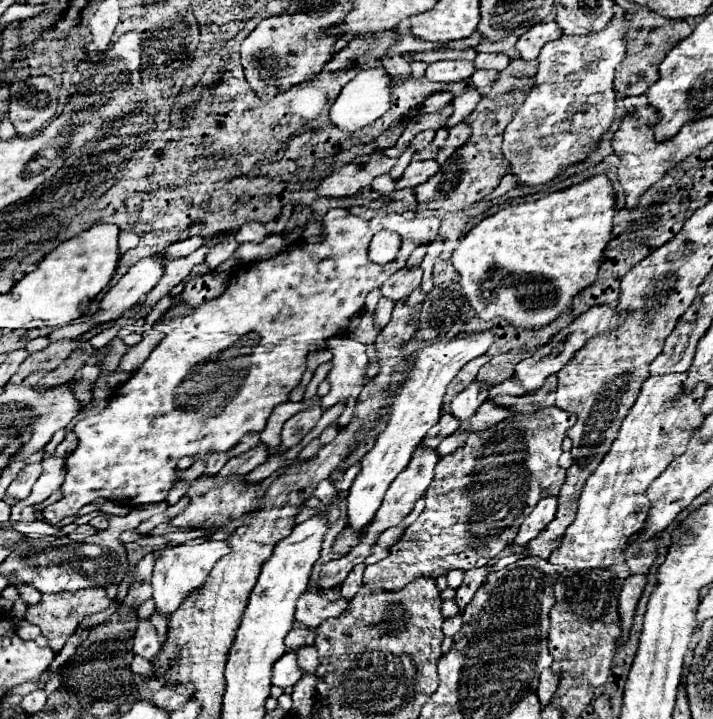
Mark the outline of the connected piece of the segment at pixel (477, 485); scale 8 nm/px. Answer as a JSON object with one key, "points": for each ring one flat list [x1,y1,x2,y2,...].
{"points":[[550,406,532,414,512,414,490,430,470,434,468,448,456,452,456,462,452,456,440,458,436,476,424,494,424,512,390,548,388,558,366,566,364,584,370,590,396,590,420,576,436,578,454,568,470,570,496,558,496,548,484,540,520,524,540,498,560,492,560,486,534,486,534,482,548,466,558,466,562,440,574,422,574,414]]}

